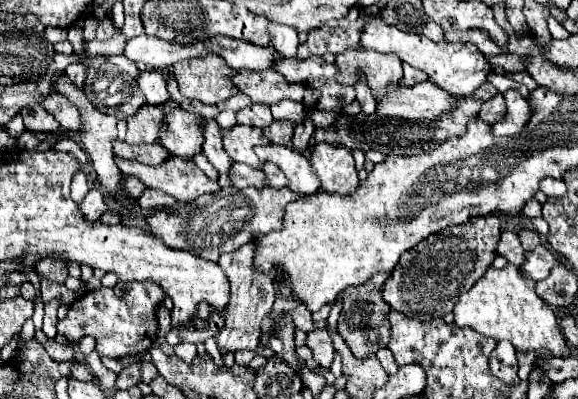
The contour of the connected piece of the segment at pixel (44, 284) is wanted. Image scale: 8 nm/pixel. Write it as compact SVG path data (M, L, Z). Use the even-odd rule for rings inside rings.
M40 277L40 293L42 293L42 301L44 303L48 303L52 299L58 299L62 295L66 295L66 305L70 305L76 299L72 295L72 291L66 289L66 285L58 285L58 283L54 283L50 279L42 279L42 277Z

